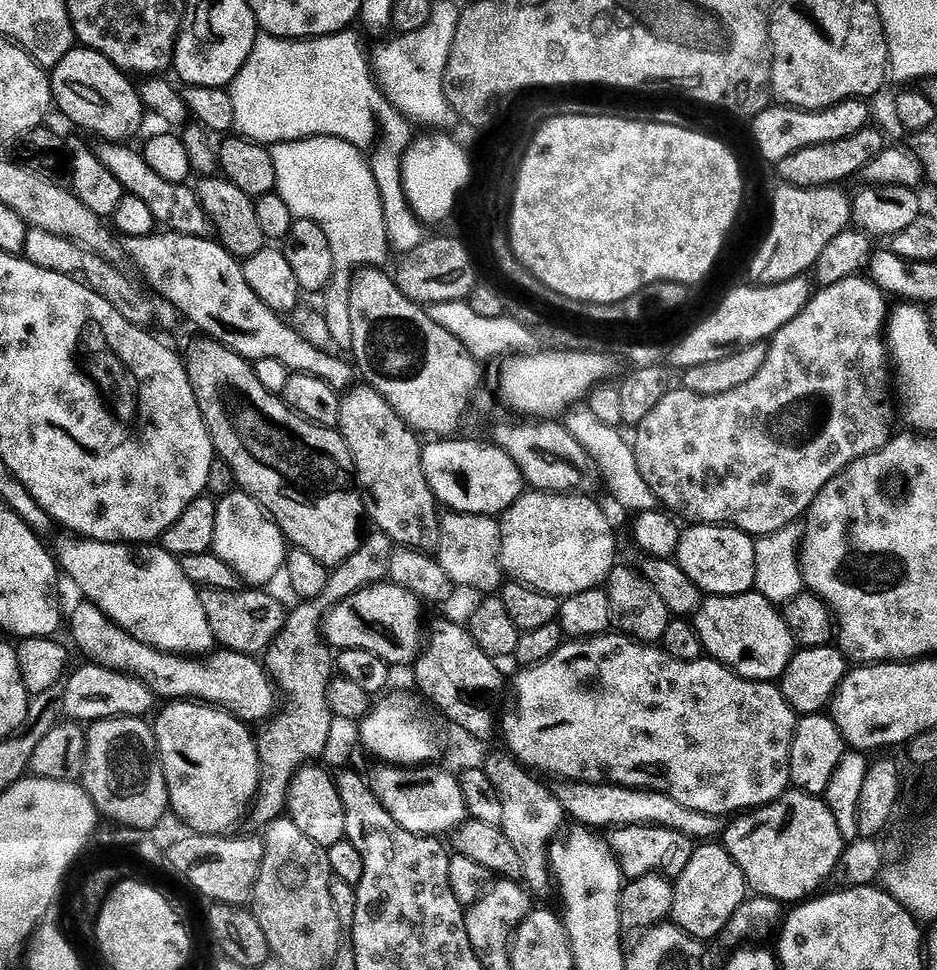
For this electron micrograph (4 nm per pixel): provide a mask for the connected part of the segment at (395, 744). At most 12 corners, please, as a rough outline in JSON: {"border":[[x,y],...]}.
{"border":[[417,693],[379,699],[360,739],[383,763],[423,767],[448,728]]}

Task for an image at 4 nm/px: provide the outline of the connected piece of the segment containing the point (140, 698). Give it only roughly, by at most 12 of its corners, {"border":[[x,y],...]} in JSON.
{"border":[[84,662],[67,679],[76,722],[144,718],[154,692],[138,676]]}

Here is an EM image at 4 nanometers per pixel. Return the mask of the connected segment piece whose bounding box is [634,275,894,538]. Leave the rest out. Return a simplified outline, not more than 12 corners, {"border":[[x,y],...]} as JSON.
{"border":[[821,287],[738,390],[634,428],[658,500],[753,538],[894,435],[885,293]]}

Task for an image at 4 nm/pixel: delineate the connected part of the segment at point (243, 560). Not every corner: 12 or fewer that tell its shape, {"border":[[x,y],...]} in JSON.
{"border":[[239,490],[217,503],[212,551],[248,586],[268,586],[286,541]]}

